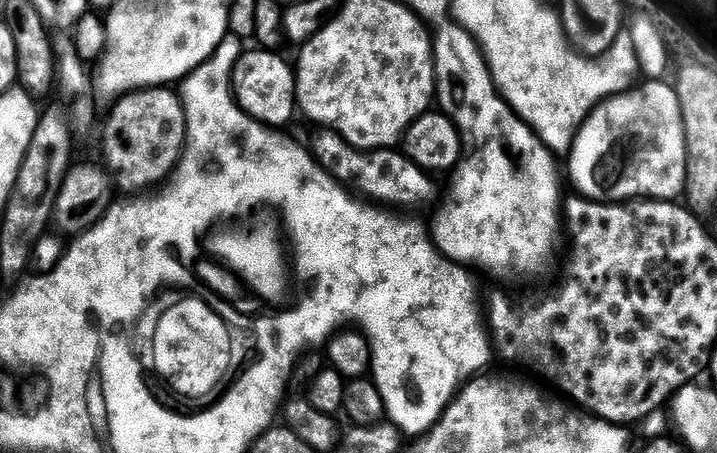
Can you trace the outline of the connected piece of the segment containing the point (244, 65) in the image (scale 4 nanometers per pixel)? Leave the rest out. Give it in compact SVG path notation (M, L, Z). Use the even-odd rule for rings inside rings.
M257 50L258 52L241 51L236 64L231 65L232 74L232 94L236 97L237 104L241 110L252 120L265 125L273 130L283 129L283 124L288 124L292 120L292 115L297 115L298 105L296 103L296 74L293 65L287 64L280 52L276 50Z

